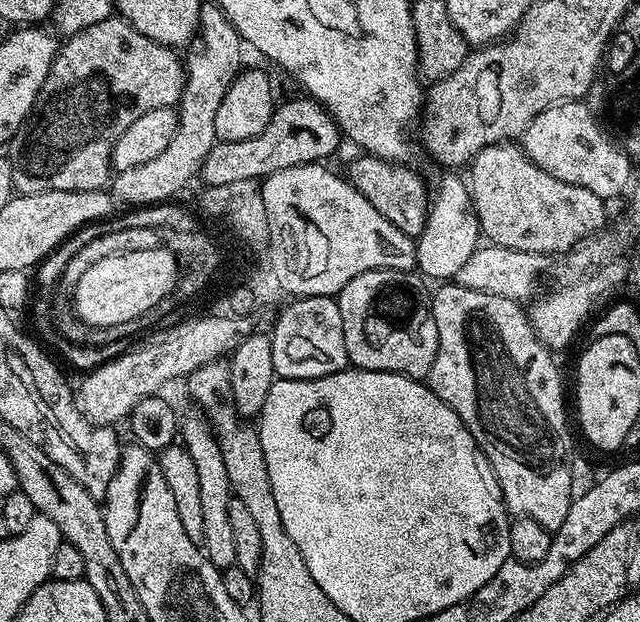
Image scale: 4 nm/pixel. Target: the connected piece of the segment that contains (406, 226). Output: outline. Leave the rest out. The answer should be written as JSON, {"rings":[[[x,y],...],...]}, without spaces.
{"rings":[[[364,153],[363,158],[355,158],[347,166],[345,177],[352,186],[385,216],[401,232],[417,236],[427,226],[427,212],[429,209],[429,186],[423,183],[423,178],[415,170],[410,170],[407,164],[386,162],[383,158],[377,158],[374,154]]]}

